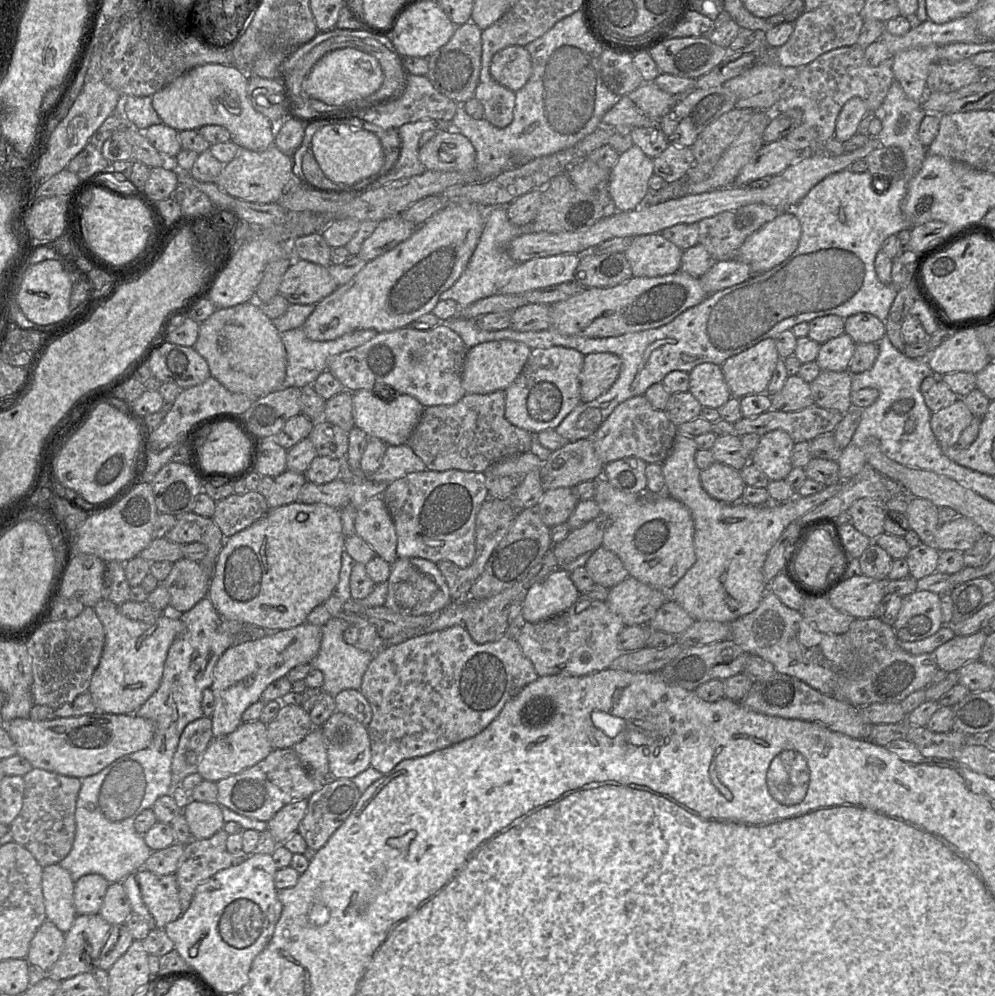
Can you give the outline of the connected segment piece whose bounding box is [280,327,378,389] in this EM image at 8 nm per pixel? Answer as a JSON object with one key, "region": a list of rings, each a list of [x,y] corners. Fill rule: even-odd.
{"region":[[[302,327],[282,332],[280,336],[287,354],[287,367],[286,376],[281,384],[281,389],[312,386],[316,378],[323,371],[328,369],[330,358],[367,343],[373,339],[377,333],[378,332],[373,329],[363,329],[347,333],[330,341],[313,341],[306,336]]]}

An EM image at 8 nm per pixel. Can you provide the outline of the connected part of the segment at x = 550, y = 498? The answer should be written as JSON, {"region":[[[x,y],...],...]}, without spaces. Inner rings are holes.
{"region":[[[557,488],[544,493],[536,510],[542,522],[553,528],[567,522],[578,502],[571,488]]]}

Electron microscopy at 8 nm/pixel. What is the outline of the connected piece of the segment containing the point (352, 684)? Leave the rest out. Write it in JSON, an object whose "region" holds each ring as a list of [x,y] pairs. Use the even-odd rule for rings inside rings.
{"region":[[[331,618],[325,625],[320,626],[322,640],[316,657],[310,662],[312,669],[320,670],[324,677],[321,688],[323,693],[336,696],[345,689],[359,690],[362,678],[376,652],[364,652],[343,640],[344,631],[350,626],[348,622],[339,618]]]}

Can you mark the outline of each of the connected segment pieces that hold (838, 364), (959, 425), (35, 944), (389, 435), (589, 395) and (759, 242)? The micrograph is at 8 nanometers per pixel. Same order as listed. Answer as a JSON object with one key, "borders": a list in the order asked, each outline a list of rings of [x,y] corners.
{"borders":[[[[846,333],[821,344],[816,363],[822,371],[847,371],[857,344]]],[[[958,398],[952,405],[932,412],[930,426],[941,447],[952,447],[974,418],[964,401]]],[[[46,919],[30,942],[26,960],[48,973],[60,957],[65,933]]],[[[359,389],[352,392],[354,408],[354,426],[362,429],[369,438],[380,439],[387,445],[406,444],[413,433],[425,407],[408,394],[395,394],[393,399],[387,399],[390,394],[385,391],[373,392]]],[[[591,353],[584,356],[580,381],[580,401],[595,400],[615,383],[621,371],[621,359],[612,353]]],[[[783,211],[746,238],[736,259],[747,264],[753,274],[766,272],[796,251],[801,233],[798,218]]]]}

